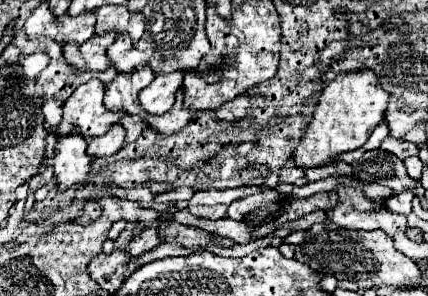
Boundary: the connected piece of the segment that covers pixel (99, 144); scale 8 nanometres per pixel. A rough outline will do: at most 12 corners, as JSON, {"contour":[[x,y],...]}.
{"contour":[[121,124],[93,138],[87,146],[91,158],[109,158],[125,144]]}

